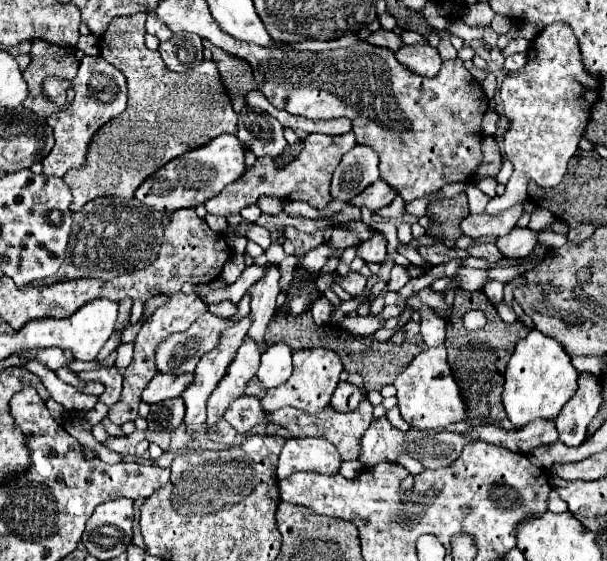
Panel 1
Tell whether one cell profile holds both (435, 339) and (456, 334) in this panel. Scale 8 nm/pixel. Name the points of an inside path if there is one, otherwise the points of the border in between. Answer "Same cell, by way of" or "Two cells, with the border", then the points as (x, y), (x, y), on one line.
Two cells, with the border (445, 317), (445, 346), (448, 352), (448, 363), (459, 388), (461, 388), (461, 394), (467, 403), (468, 413)

